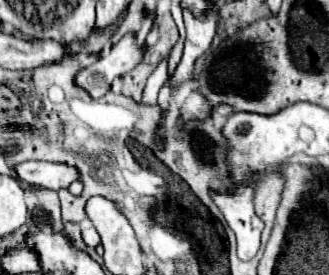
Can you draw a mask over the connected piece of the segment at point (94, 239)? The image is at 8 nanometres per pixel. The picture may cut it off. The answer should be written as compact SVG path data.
M90 220L82 222L82 238L84 238L88 248L96 248L100 244L100 236L98 236L98 232Z

